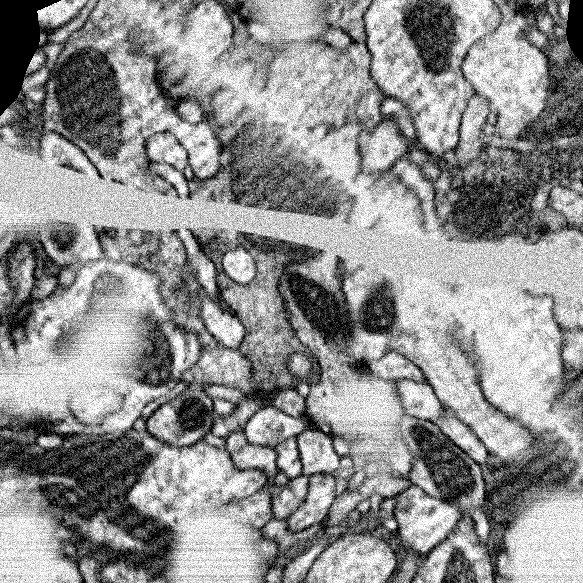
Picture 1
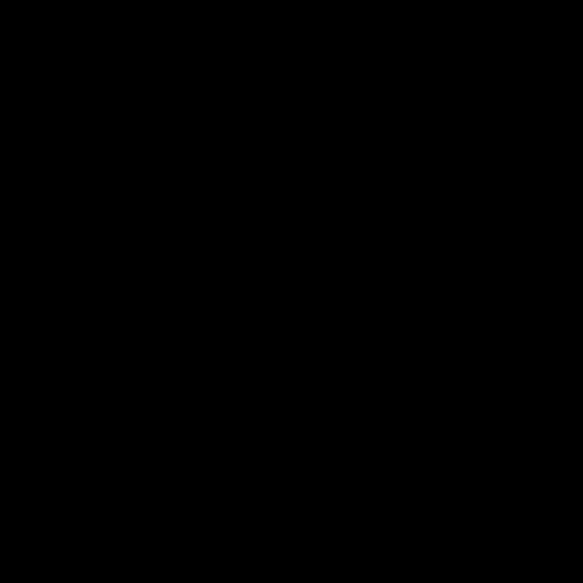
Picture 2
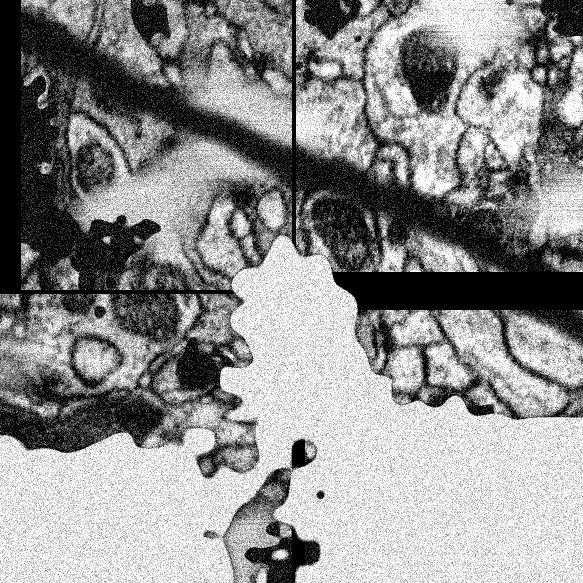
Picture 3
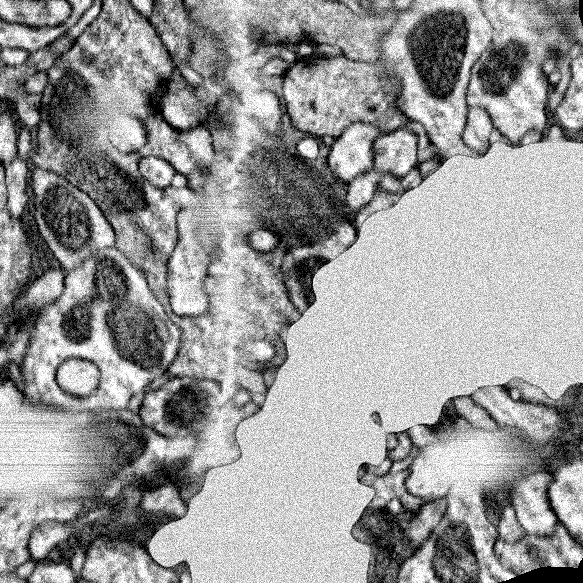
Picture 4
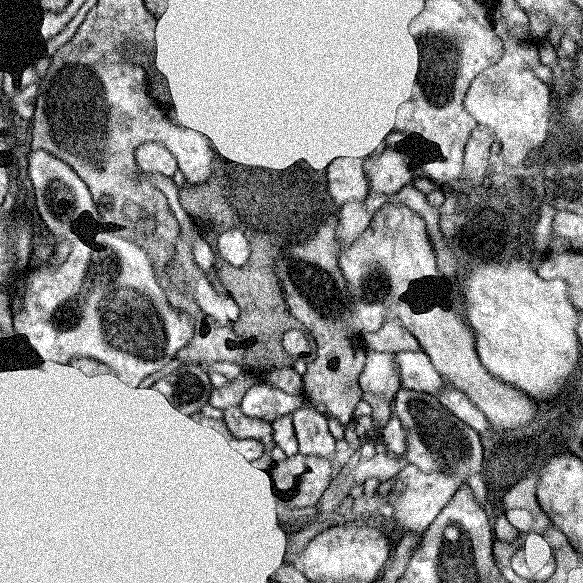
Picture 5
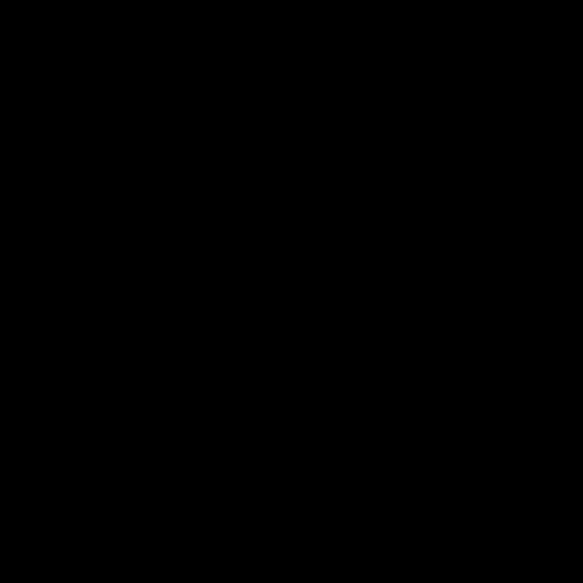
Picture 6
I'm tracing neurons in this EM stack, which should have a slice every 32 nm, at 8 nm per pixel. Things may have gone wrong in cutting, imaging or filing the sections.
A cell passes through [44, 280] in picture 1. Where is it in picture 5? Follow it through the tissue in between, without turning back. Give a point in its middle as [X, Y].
[42, 256]

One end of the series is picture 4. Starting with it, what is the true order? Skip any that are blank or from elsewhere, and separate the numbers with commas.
4, 3, 5, 1

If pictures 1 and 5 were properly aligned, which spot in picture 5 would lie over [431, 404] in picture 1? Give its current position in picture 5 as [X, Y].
[428, 374]

